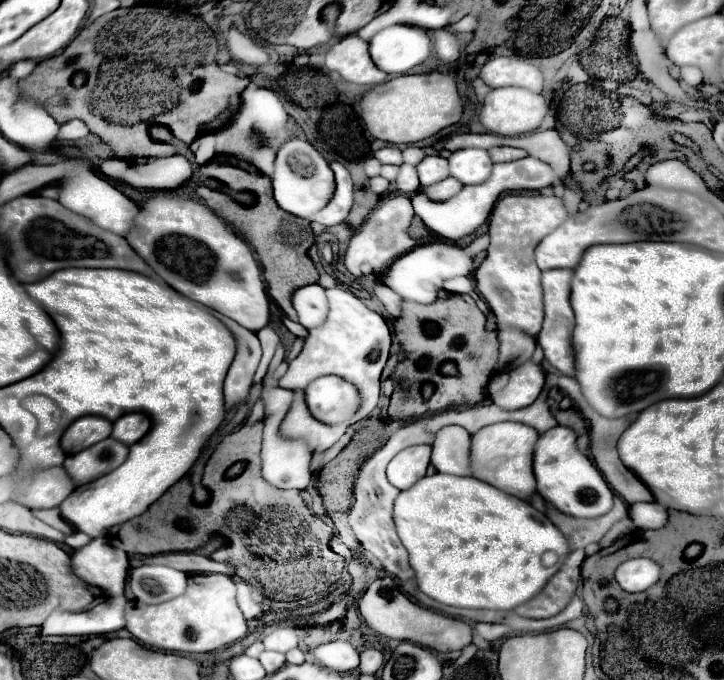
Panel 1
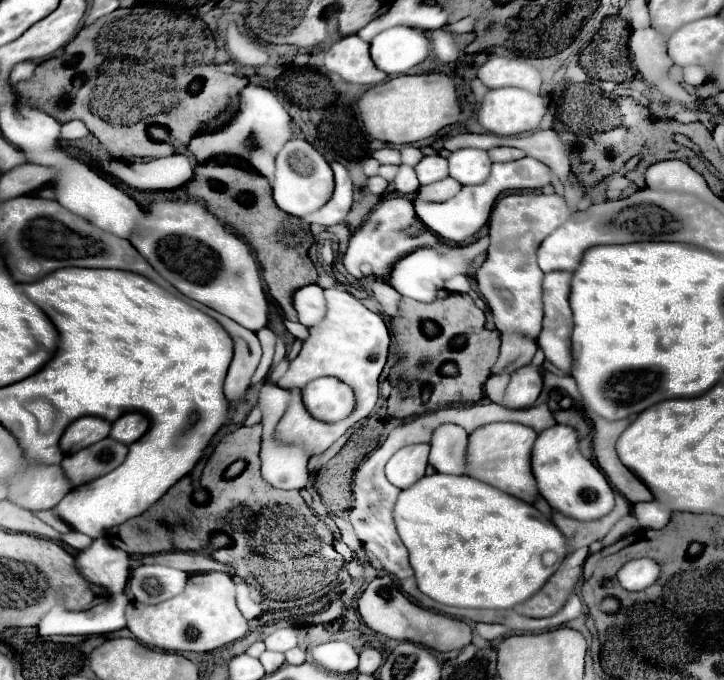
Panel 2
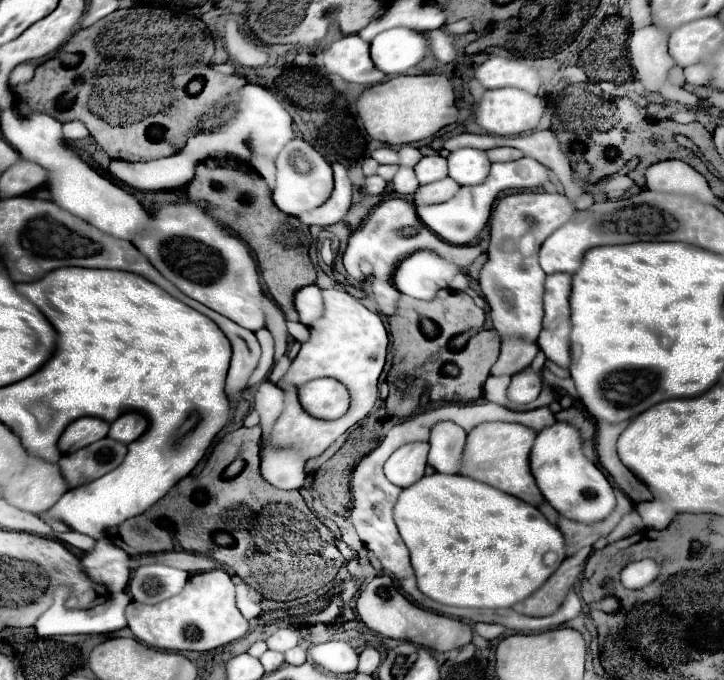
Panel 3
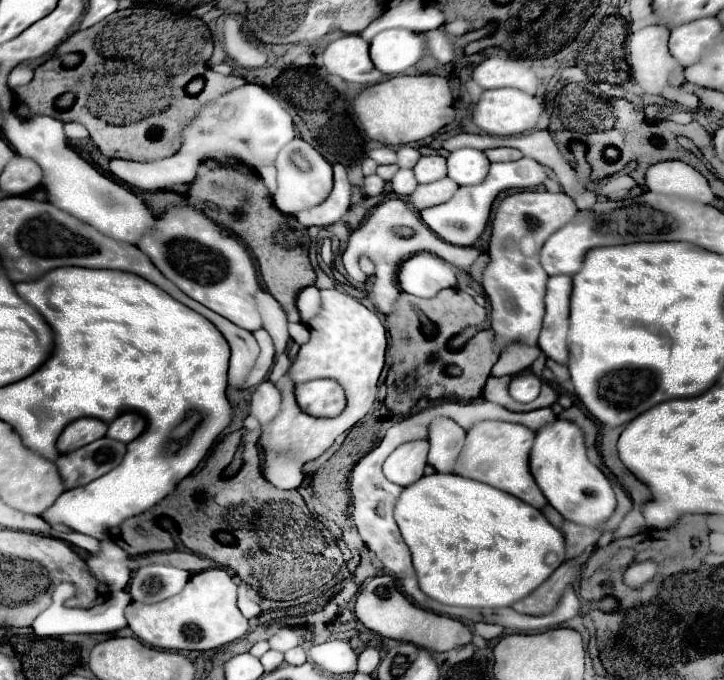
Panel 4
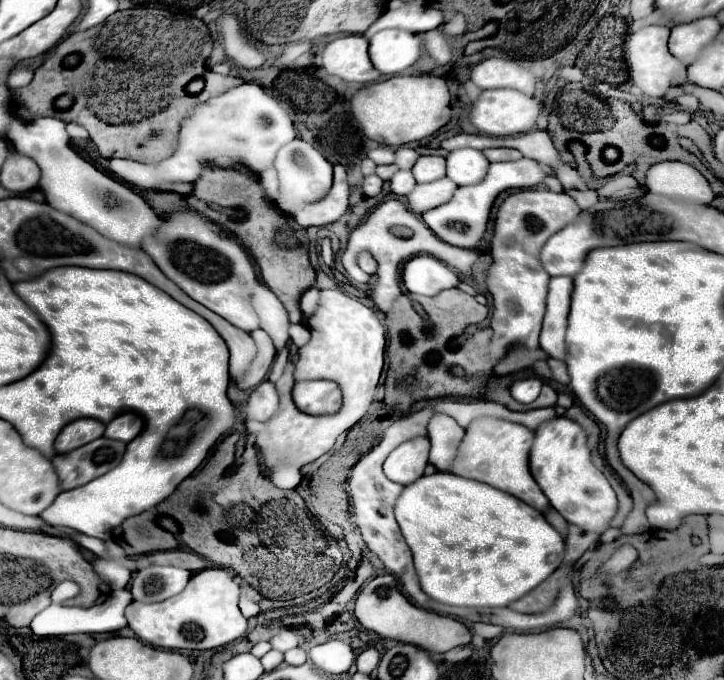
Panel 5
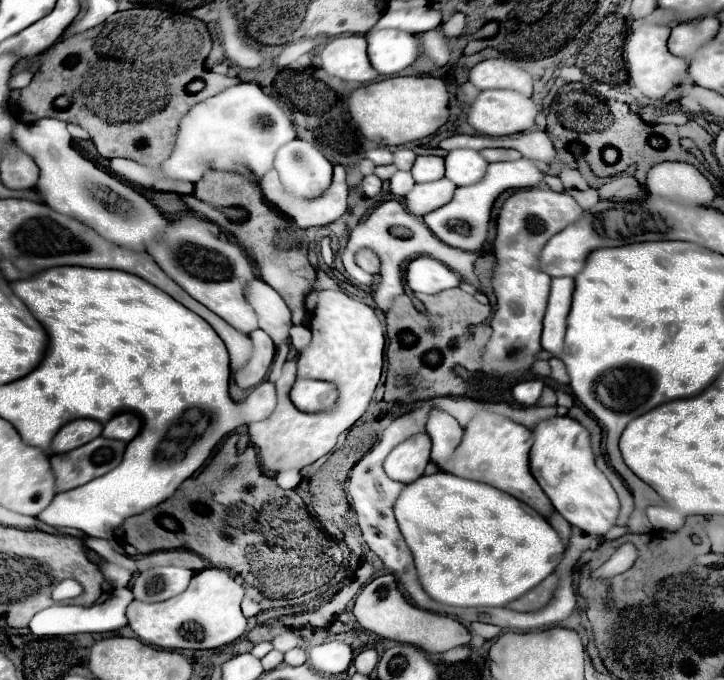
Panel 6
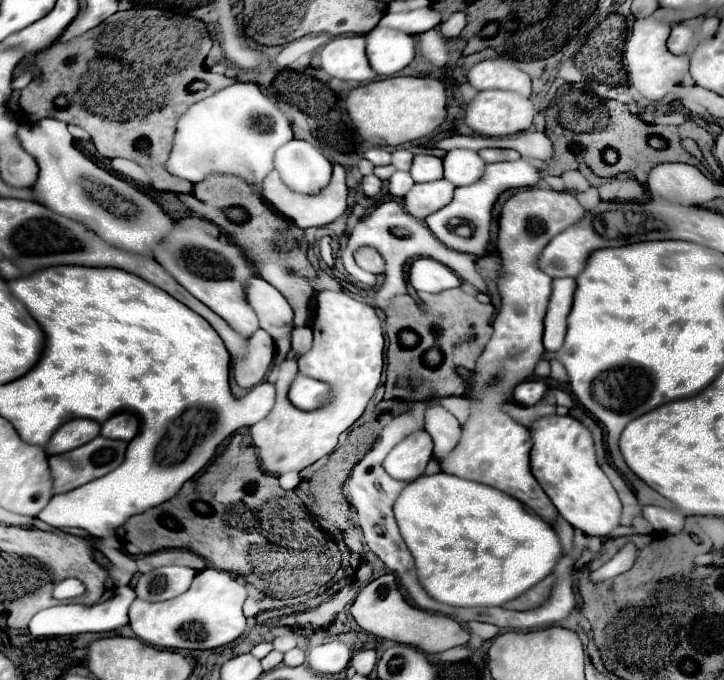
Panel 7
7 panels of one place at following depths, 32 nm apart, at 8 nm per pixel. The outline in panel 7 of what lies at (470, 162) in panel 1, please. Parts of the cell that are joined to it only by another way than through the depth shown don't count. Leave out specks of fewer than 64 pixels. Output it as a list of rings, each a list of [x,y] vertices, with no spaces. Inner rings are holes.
[[[450,150],[444,156],[444,178],[454,186],[470,186],[484,174],[486,162],[474,150]]]

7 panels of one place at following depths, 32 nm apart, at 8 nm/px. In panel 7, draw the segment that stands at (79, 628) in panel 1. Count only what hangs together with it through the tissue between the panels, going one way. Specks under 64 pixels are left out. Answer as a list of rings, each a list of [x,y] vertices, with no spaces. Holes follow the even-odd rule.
[[[129,585],[118,588],[112,598],[106,602],[94,604],[94,606],[82,606],[82,604],[56,604],[42,612],[38,612],[30,620],[30,634],[36,638],[42,636],[68,636],[68,634],[82,634],[82,632],[112,632],[128,624],[128,608],[134,602],[136,594]]]

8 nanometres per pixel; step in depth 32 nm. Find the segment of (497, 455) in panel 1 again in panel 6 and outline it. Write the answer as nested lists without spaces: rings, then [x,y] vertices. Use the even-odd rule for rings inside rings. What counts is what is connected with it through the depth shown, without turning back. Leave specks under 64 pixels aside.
[[[478,412],[468,426],[464,428],[464,436],[460,446],[456,448],[454,456],[446,464],[446,472],[490,484],[522,502],[526,502],[530,508],[540,512],[542,516],[548,516],[554,508],[550,500],[544,496],[542,488],[536,484],[534,476],[530,474],[528,468],[528,452],[532,446],[532,432],[524,428],[522,424],[516,424],[512,420],[506,420],[504,416],[498,414],[488,414],[488,412]]]

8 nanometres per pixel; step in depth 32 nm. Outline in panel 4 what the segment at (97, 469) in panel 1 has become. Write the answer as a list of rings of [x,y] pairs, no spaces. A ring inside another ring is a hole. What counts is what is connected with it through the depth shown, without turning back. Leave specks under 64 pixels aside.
[[[100,438],[88,444],[86,448],[78,448],[70,454],[60,454],[56,466],[60,470],[64,486],[76,488],[114,470],[122,462],[124,452],[126,452],[124,442]]]

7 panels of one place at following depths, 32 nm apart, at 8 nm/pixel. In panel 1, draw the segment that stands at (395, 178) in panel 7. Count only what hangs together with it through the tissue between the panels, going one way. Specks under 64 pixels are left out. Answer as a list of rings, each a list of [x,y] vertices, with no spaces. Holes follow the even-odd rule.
[[[402,164],[400,166],[400,174],[396,178],[396,184],[398,184],[398,190],[404,192],[404,194],[414,194],[420,190],[420,180],[416,176],[416,166],[410,166],[410,164]]]

